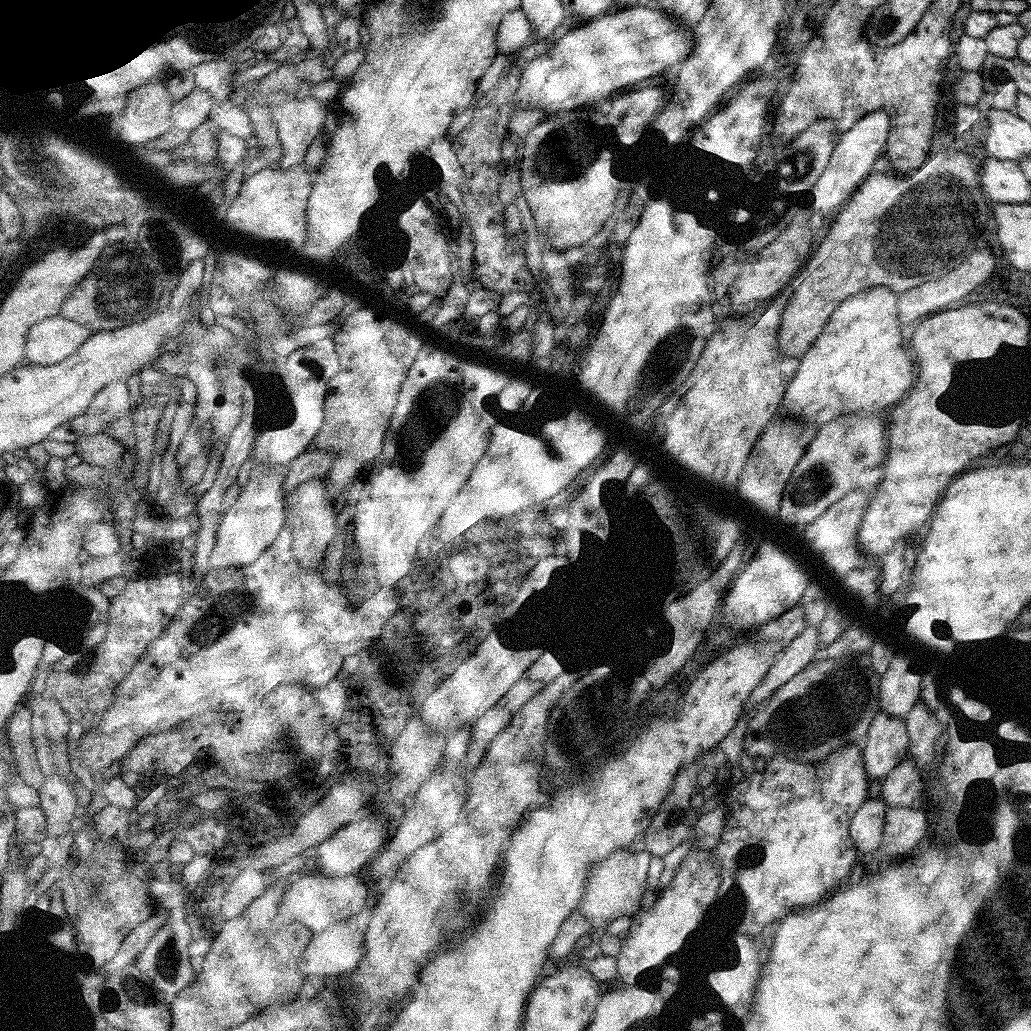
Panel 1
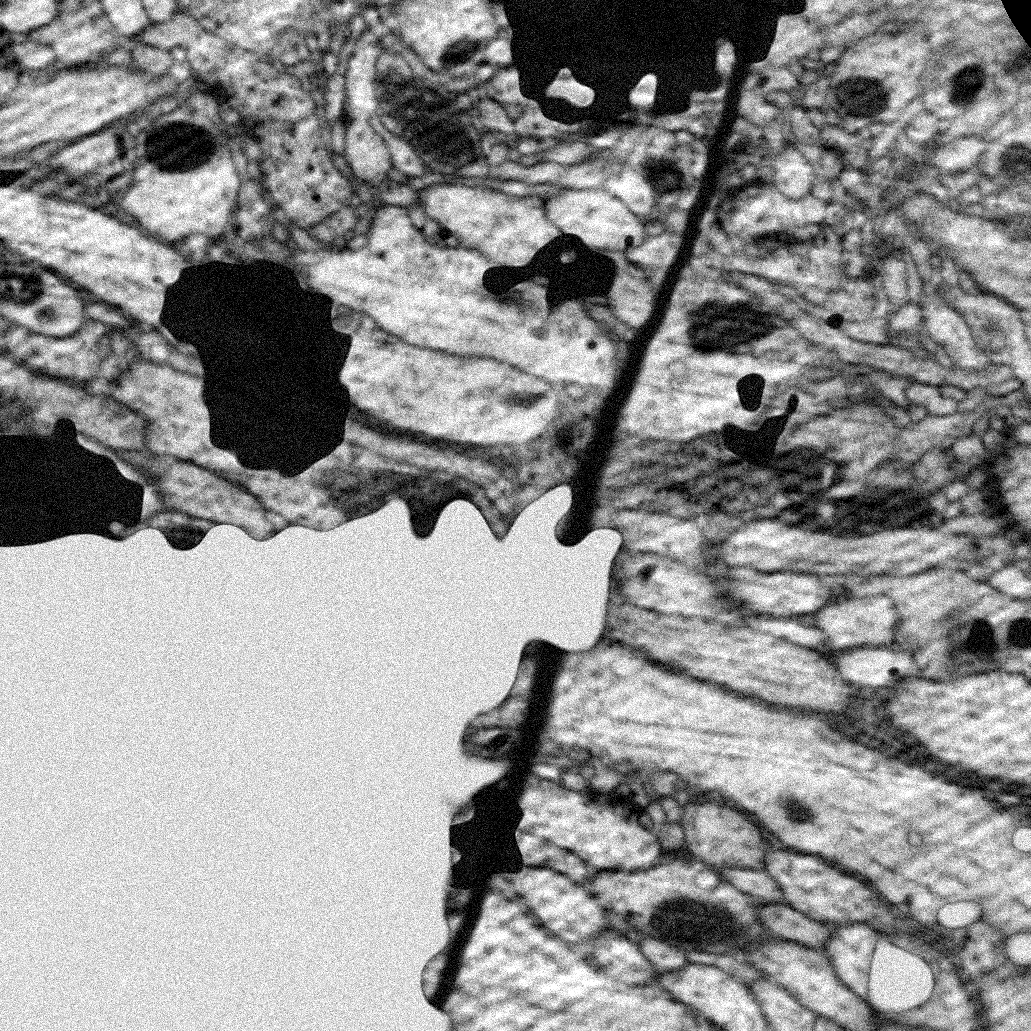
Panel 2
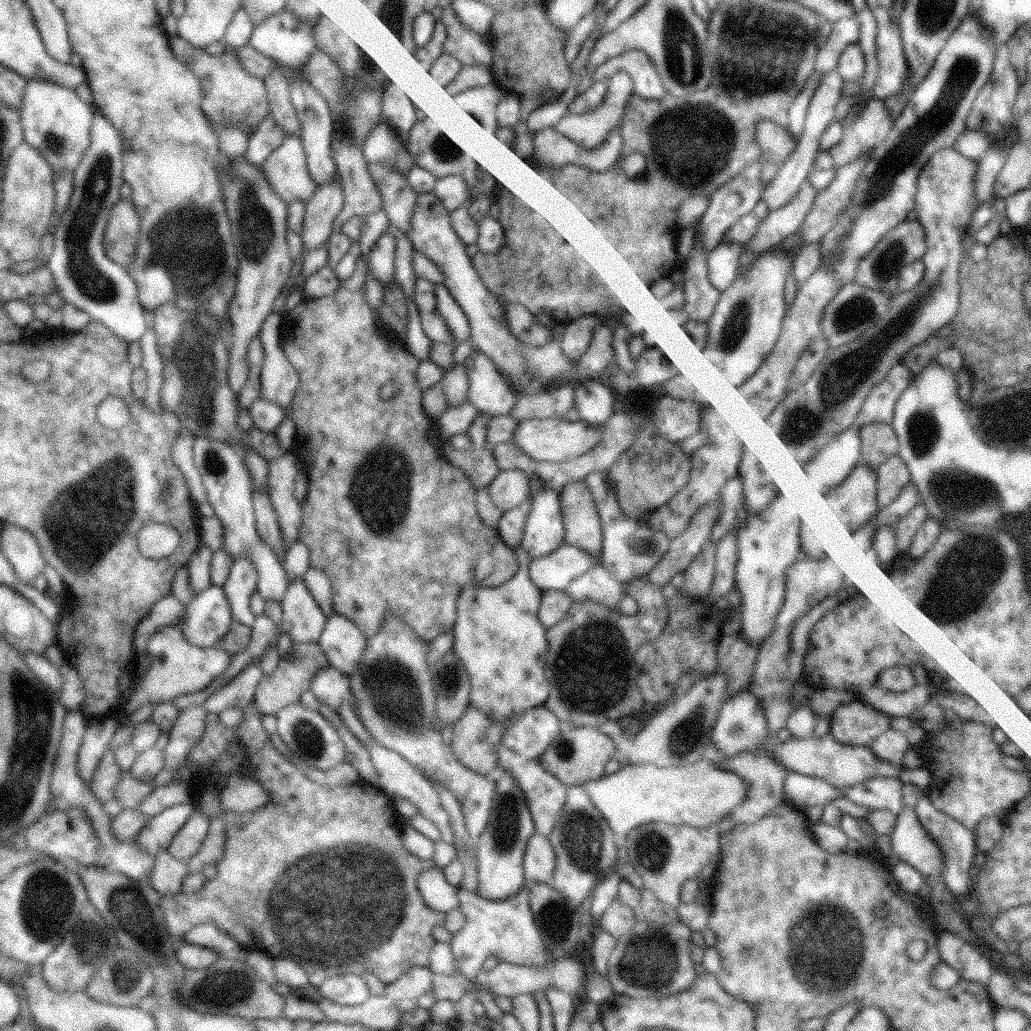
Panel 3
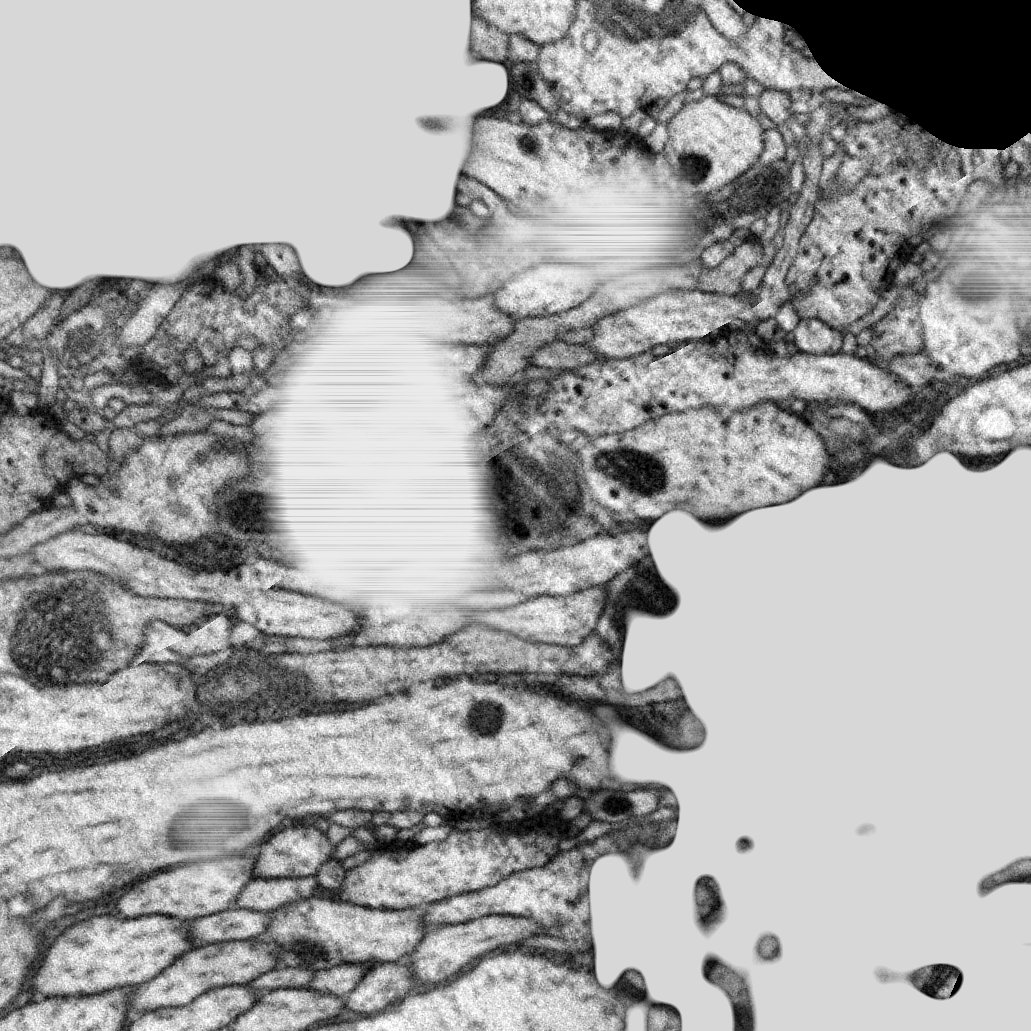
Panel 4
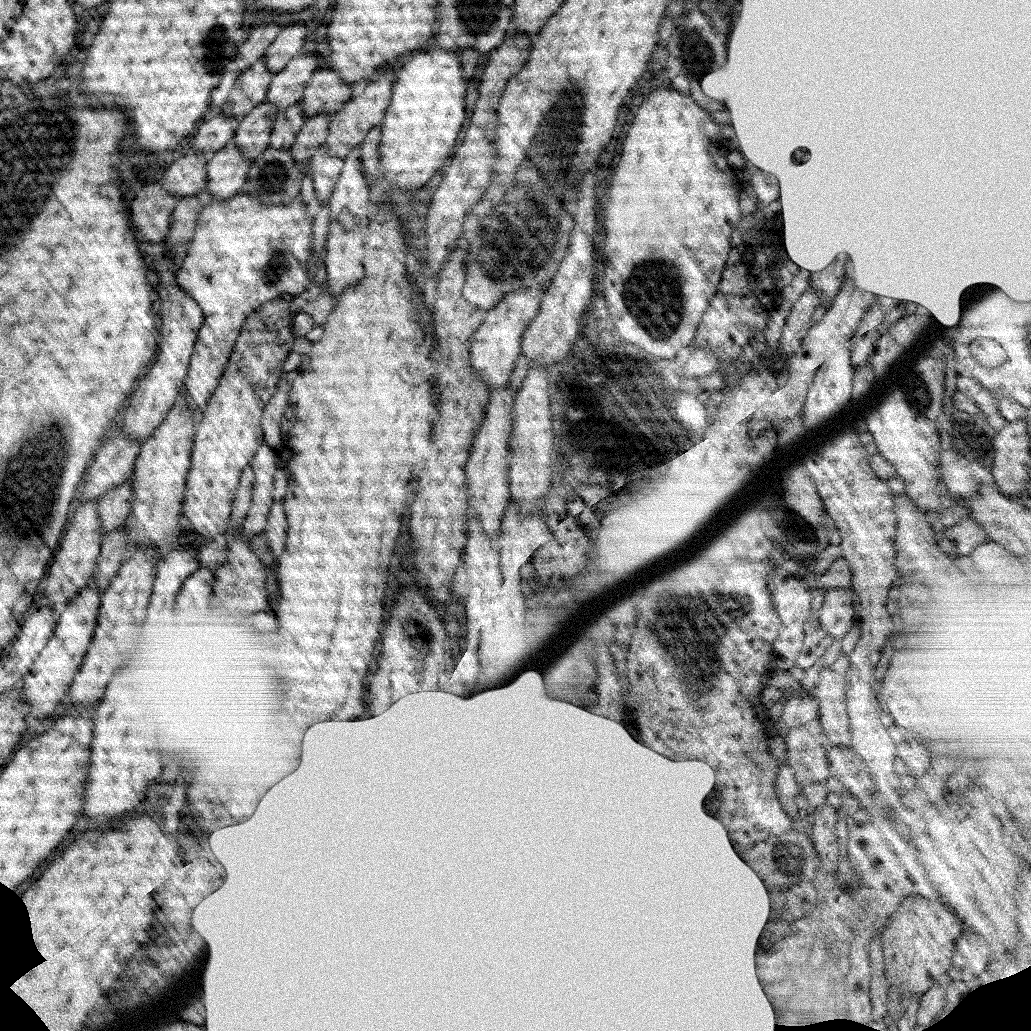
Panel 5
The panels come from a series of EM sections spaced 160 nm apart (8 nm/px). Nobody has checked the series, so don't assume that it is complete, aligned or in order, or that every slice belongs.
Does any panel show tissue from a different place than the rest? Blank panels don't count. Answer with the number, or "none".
3

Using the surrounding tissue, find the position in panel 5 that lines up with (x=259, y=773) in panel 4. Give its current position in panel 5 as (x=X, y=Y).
(x=321, y=662)

